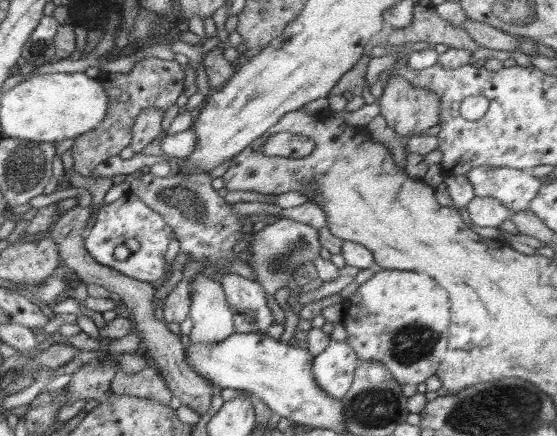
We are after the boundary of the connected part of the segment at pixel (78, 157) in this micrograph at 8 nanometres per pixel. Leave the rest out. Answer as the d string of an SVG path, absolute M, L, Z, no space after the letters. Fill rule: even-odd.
M149 57L136 62L127 73L95 74L102 82L107 94L107 113L103 122L93 129L74 139L73 169L81 177L91 177L91 172L107 158L118 156L121 151L130 146L135 120L145 108L155 108L166 112L177 103L178 97L184 91L184 69L175 59Z

